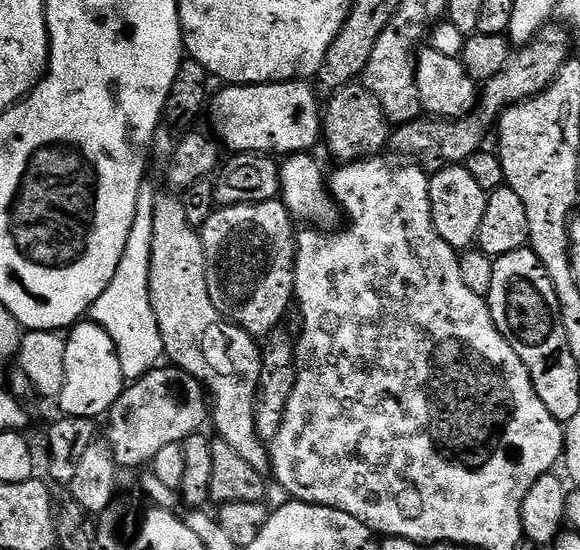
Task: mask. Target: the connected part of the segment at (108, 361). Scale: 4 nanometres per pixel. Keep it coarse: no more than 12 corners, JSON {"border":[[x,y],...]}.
{"border":[[104,328],[65,338],[65,416],[105,416],[126,388]]}

